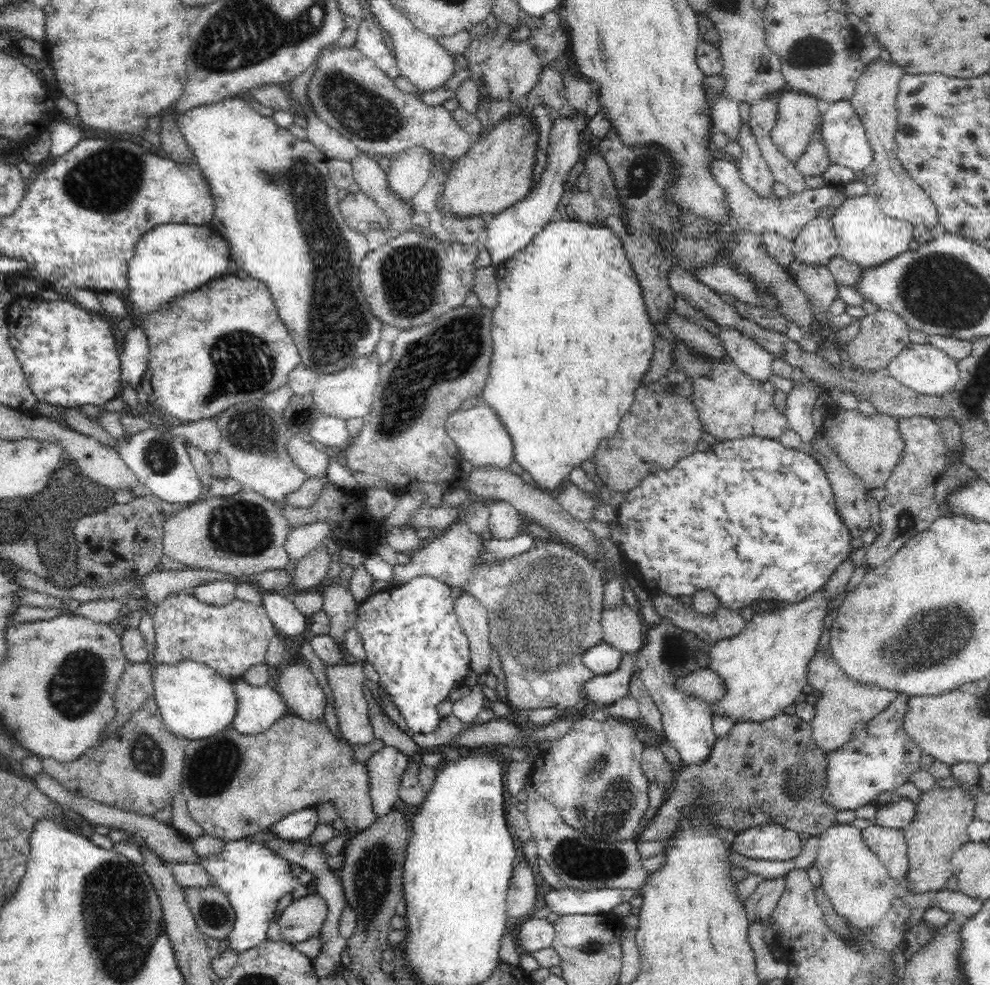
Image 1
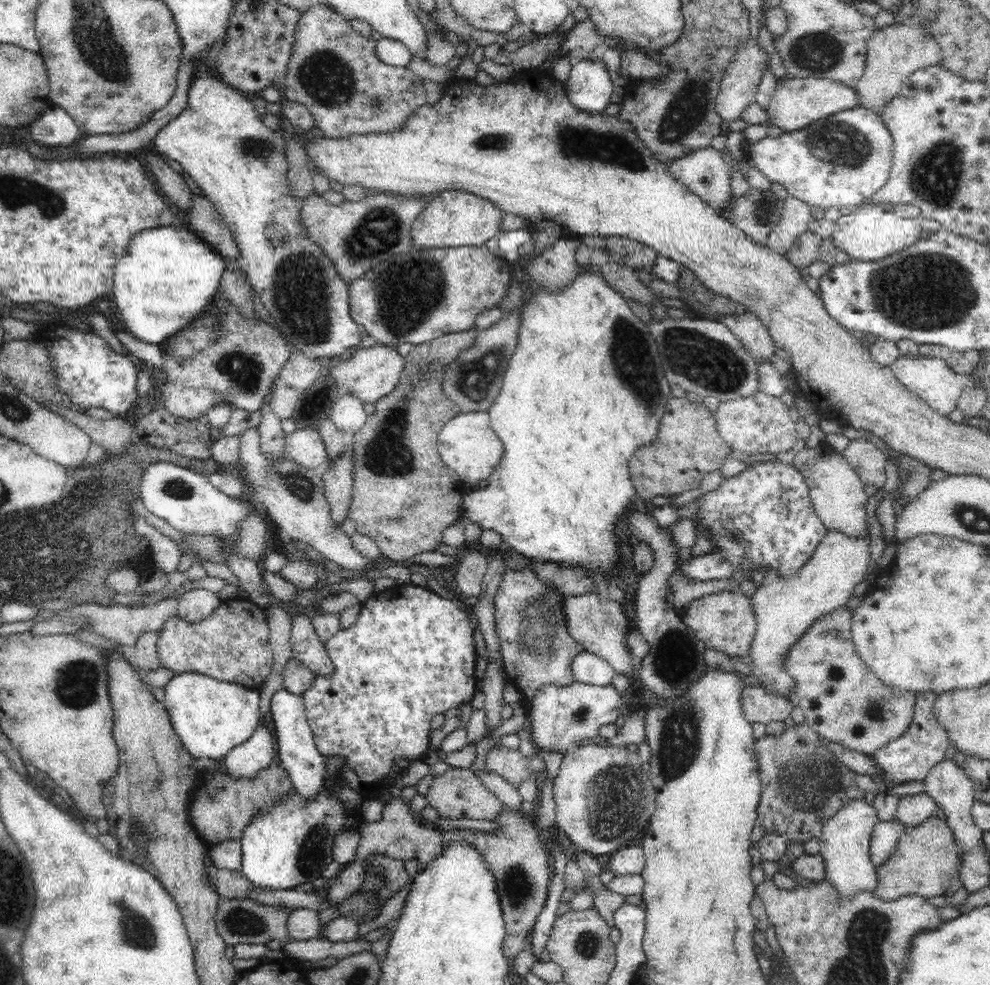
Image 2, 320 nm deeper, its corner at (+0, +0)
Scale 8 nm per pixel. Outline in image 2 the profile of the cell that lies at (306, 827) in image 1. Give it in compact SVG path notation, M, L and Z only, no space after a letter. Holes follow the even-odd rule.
M283 689L272 696L270 705L274 734L276 734L276 757L284 767L293 788L304 798L314 798L314 794L322 788L320 784L322 784L325 759L315 746L313 734L307 722L303 699Z

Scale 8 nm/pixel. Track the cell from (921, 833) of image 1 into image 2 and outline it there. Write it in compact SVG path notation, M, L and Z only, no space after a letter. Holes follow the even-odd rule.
M934 817L919 826L908 827L890 858L876 867L876 886L871 892L886 902L910 895L920 895L925 899L940 896L952 886L959 852L959 844L946 821Z

